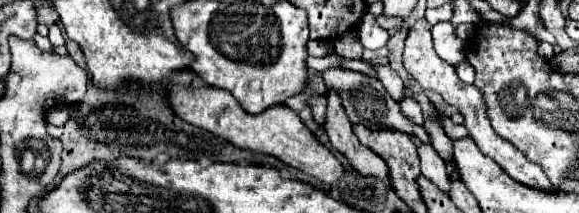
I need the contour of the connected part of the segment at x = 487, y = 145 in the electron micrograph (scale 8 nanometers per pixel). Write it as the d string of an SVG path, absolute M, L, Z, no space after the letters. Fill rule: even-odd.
M422 18L418 20L410 32L408 32L408 38L406 38L406 48L404 48L404 68L408 70L408 74L424 88L424 90L434 90L438 92L448 104L456 106L460 110L460 114L464 116L464 126L466 130L470 132L470 138L476 142L476 146L480 148L480 152L488 158L492 158L504 172L510 174L510 178L514 178L516 182L522 182L526 186L532 186L532 188L542 188L542 190L552 190L554 186L550 184L550 180L546 178L546 174L542 172L542 168L534 162L530 162L516 146L512 146L512 142L508 142L506 138L500 138L490 122L488 122L488 116L486 116L486 106L484 106L484 94L482 90L478 90L474 84L464 84L460 82L458 74L456 74L456 68L448 62L444 62L434 46L432 46L432 36L430 36L430 24Z

